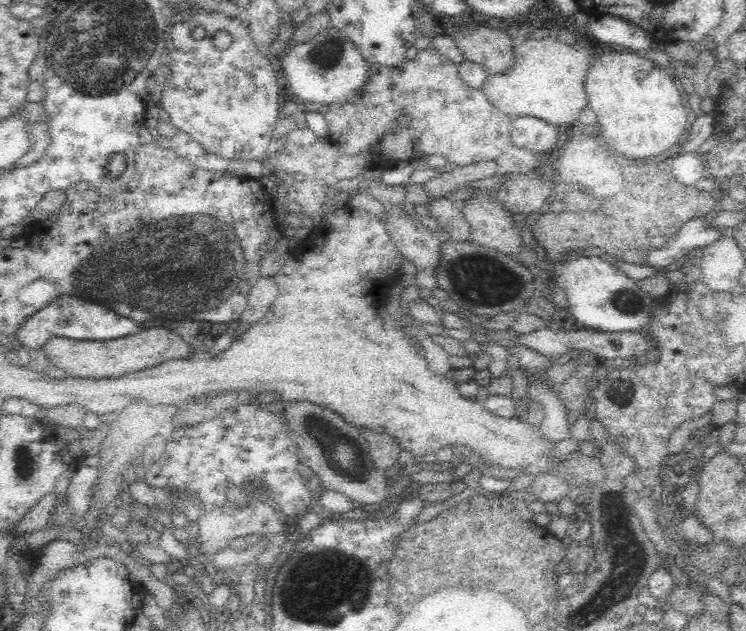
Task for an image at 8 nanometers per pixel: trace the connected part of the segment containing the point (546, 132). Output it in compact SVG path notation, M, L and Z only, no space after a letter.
M515 116L511 119L509 142L537 155L548 152L558 142L558 128L532 116Z

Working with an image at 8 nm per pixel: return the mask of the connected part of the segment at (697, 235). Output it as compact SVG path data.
M712 216L693 218L672 234L662 248L650 250L645 264L657 267L663 272L670 264L680 260L681 256L688 256L694 249L713 244L727 234L726 230L714 227Z

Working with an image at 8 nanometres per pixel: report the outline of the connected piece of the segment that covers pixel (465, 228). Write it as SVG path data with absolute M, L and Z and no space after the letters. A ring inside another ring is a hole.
M444 197L432 198L427 205L429 216L433 216L442 230L450 234L450 240L458 243L471 241L471 226L465 221L461 207Z

